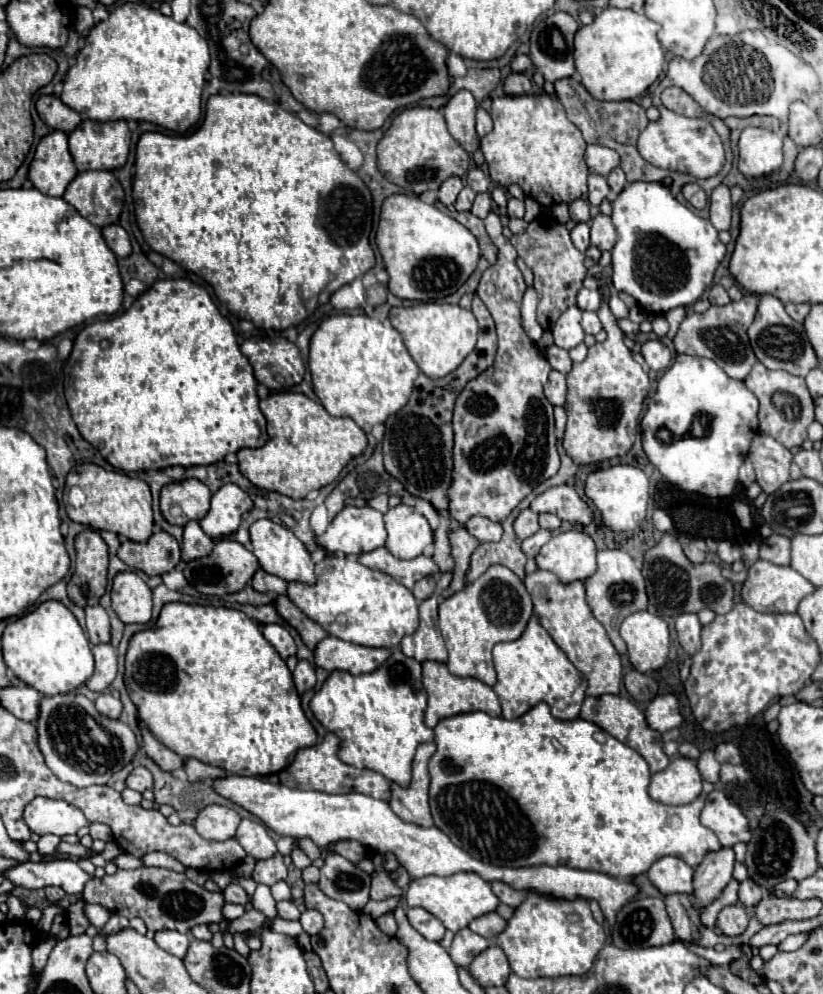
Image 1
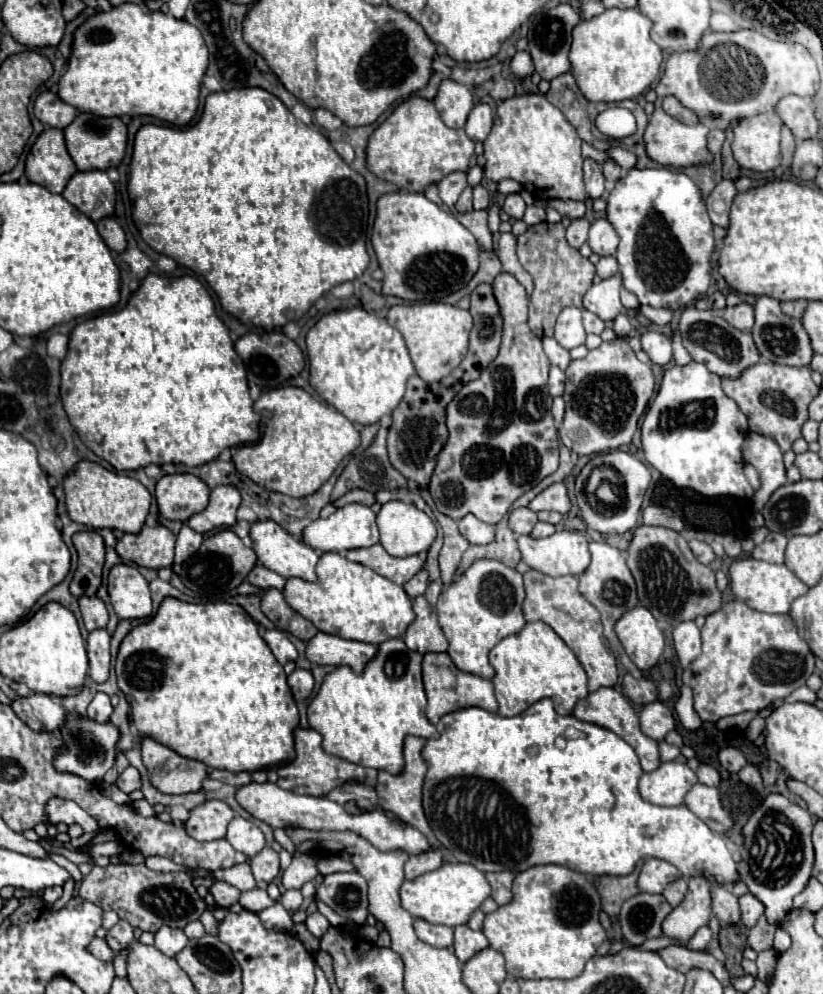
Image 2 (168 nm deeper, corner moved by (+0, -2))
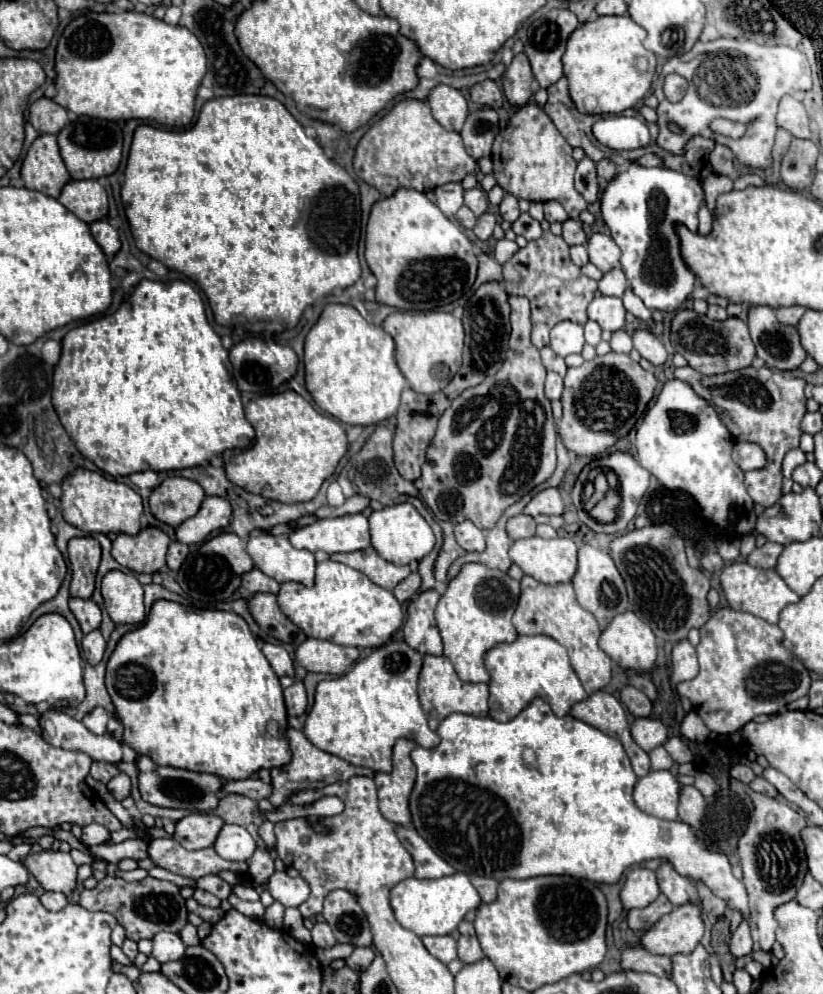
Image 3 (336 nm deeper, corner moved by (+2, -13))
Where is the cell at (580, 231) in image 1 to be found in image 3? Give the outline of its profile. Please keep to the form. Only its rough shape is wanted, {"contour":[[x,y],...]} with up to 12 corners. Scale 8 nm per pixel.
{"contour":[[567,219],[563,223],[563,239],[569,245],[585,245],[581,221]]}

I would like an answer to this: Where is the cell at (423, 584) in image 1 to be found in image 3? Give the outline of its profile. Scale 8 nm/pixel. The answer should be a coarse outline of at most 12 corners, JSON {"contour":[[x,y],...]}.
{"contour":[[413,571],[393,589],[399,603],[411,599],[421,585]]}

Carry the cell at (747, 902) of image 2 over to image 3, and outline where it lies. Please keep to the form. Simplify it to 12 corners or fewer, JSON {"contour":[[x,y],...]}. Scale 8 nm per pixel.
{"contour":[[741,921],[729,949],[735,959],[753,951],[751,927]]}

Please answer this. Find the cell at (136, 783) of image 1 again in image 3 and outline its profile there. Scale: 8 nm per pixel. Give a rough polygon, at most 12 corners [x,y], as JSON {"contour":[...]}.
{"contour":[[119,773],[107,783],[117,801],[129,797],[131,781]]}

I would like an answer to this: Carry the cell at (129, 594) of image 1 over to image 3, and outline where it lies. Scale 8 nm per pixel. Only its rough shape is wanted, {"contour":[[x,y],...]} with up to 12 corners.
{"contour":[[133,573],[101,581],[113,623],[141,623],[143,585]]}

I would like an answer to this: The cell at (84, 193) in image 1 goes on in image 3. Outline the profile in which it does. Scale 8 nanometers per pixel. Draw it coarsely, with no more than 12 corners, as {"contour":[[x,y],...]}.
{"contour":[[69,181],[59,203],[85,223],[107,217],[97,181]]}

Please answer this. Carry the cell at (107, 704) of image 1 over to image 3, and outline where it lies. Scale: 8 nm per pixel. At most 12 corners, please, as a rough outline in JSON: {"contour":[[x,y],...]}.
{"contour":[[95,707],[83,717],[83,725],[97,735],[107,731],[109,715]]}

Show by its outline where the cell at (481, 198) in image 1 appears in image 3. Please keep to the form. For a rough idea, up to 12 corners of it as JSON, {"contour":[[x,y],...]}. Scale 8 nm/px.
{"contour":[[465,191],[465,205],[479,217],[487,211],[487,191]]}

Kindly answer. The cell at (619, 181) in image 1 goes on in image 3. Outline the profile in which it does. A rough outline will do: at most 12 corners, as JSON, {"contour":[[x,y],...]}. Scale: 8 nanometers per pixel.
{"contour":[[609,159],[597,163],[597,175],[605,181],[617,175],[615,163]]}

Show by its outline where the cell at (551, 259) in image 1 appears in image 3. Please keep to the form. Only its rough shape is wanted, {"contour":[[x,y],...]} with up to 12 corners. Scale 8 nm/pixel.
{"contour":[[543,231],[503,265],[509,295],[531,301],[531,341],[583,325],[597,281]]}

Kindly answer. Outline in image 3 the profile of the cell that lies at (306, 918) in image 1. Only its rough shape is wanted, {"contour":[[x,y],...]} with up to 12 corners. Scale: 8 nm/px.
{"contour":[[327,923],[311,929],[313,945],[327,949],[337,943]]}

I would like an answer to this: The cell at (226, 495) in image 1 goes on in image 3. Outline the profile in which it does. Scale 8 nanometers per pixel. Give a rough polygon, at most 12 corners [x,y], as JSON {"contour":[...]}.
{"contour":[[205,497],[199,511],[185,519],[175,537],[191,545],[225,529],[231,505]]}

